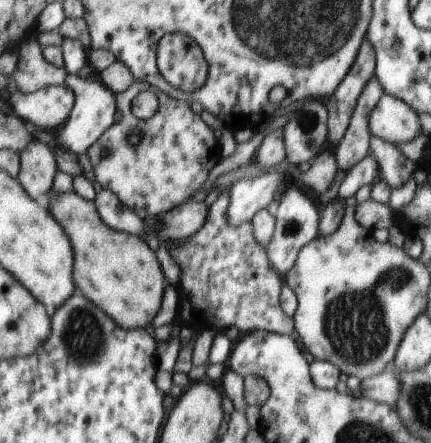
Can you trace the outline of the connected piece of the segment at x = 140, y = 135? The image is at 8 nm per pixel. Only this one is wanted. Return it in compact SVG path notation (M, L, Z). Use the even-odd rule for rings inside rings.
M135 81L127 91L118 93L117 103L114 125L87 151L96 180L141 219L173 210L205 185L211 169L205 165L205 157L209 159L209 155L215 153L213 131L185 101L179 101L161 89L151 89L144 82ZM150 90L157 95L159 107L151 118L140 120L131 112L131 101L141 91Z

